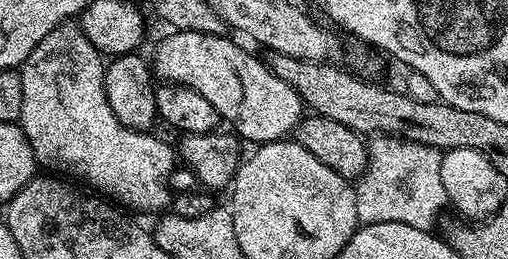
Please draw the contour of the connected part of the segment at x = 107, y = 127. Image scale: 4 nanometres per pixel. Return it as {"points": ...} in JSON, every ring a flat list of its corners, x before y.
{"points":[[68,20,53,28,53,32,49,32,49,36,45,36,45,40,41,40,41,44,37,44,37,48,33,48,33,52,29,52,29,56,23,61,23,99,18,125,22,126,40,167,48,166,51,169,48,171,58,172,68,179,80,178,84,187,92,186,87,188,128,211,144,210,147,214,154,210,162,211,173,197,167,181,177,162,176,151,155,138,151,132,125,128,121,120,113,116,113,108,109,108,109,100,105,96,104,69,104,55,93,48,93,44,89,44,85,32,78,24]]}

